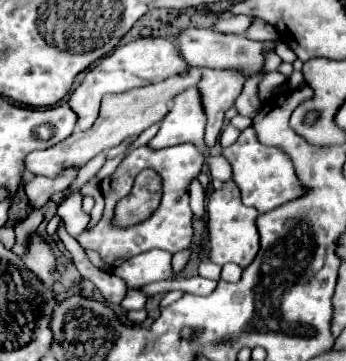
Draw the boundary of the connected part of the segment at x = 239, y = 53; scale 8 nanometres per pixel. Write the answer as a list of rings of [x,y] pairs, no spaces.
[[[190,28],[180,32],[176,46],[180,54],[186,58],[190,66],[198,68],[214,68],[214,70],[238,70],[244,76],[254,76],[262,72],[264,66],[264,54],[272,52],[276,48],[278,40],[270,42],[256,42],[246,36],[238,34],[222,34],[218,30],[200,30],[200,28]]]

